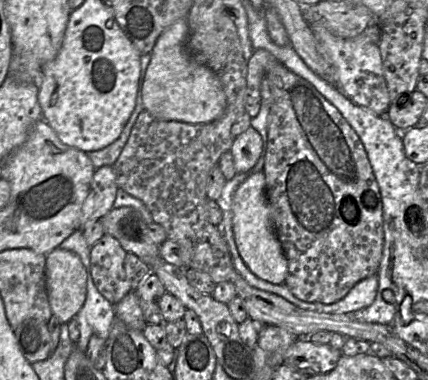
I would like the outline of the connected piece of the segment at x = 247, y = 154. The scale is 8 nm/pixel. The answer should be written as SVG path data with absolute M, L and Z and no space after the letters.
M252 127L234 139L231 148L237 173L250 171L257 163L262 152L262 138Z

